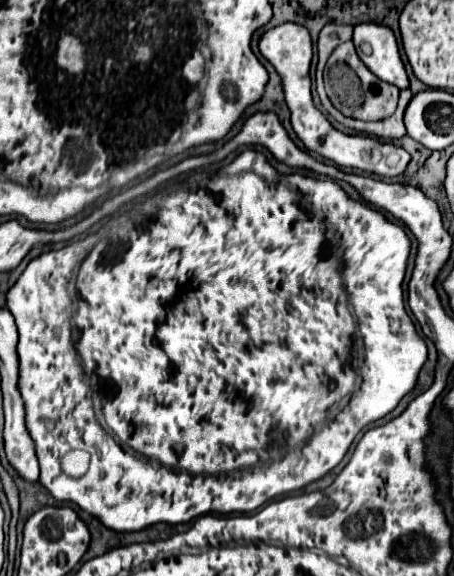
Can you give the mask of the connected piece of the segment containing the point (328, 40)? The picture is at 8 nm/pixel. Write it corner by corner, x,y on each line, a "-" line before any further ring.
327,24
327,26
323,26
323,30
319,32
319,40
317,40
319,58
329,58
329,54
333,52
333,48
337,44
351,40
351,34
353,34
353,26
347,26
347,24

